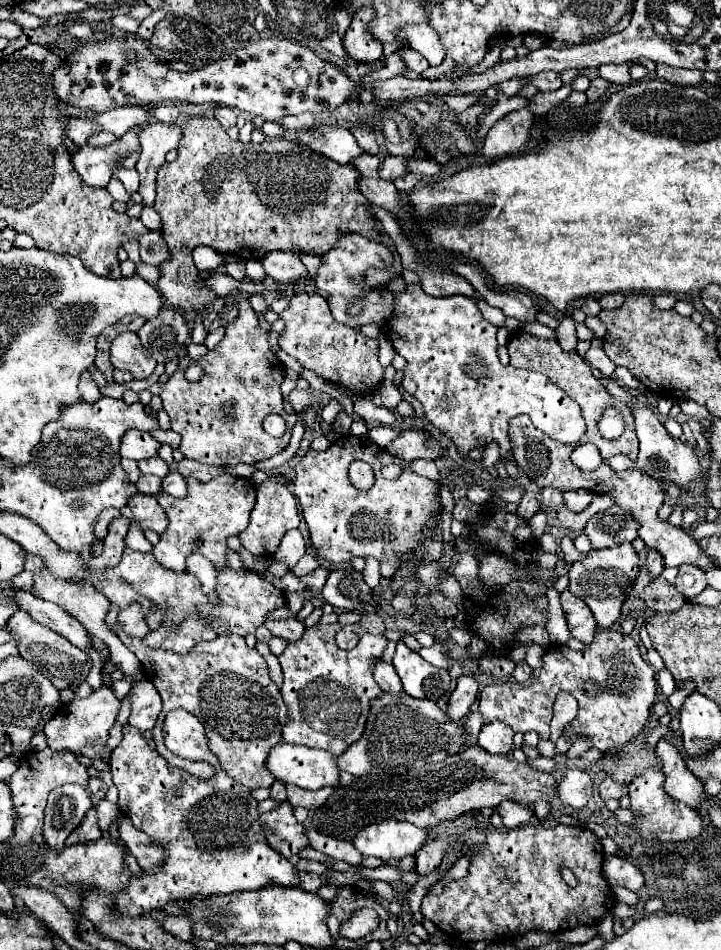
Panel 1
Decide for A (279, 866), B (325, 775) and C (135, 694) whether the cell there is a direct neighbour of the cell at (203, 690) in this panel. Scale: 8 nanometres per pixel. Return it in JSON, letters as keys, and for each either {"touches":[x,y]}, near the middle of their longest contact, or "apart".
{"A":{"touches":[207,744]},"B":{"touches":[266,760]},"C":{"touches":[159,696]}}

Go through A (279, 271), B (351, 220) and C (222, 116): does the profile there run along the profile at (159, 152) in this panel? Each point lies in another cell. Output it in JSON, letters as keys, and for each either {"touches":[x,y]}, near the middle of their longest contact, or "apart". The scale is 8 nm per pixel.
{"A":"apart","B":{"touches":[155,183]},"C":"apart"}

